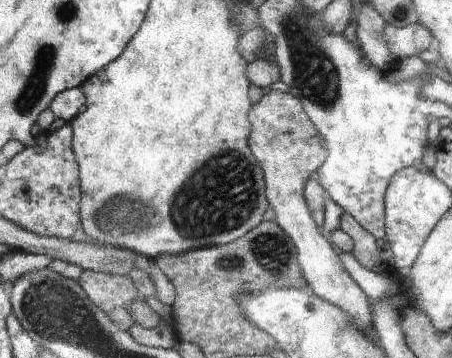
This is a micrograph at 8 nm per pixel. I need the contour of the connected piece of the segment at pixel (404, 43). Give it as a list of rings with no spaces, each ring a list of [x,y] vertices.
[[[417,21],[402,27],[387,25],[385,38],[391,54],[400,61],[406,56],[417,56],[425,50],[425,38],[433,38],[433,35],[421,21]]]

